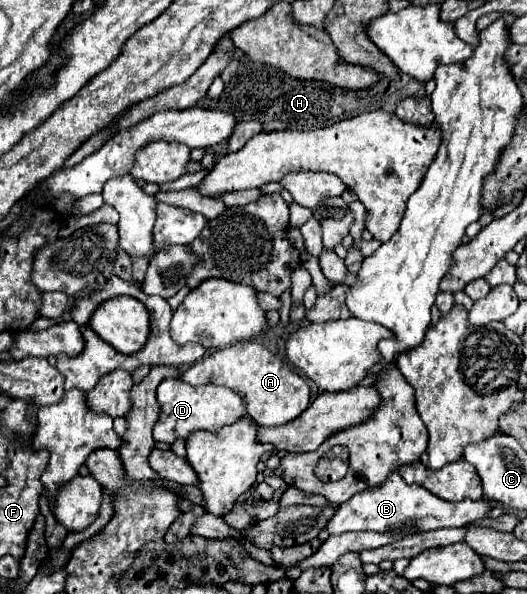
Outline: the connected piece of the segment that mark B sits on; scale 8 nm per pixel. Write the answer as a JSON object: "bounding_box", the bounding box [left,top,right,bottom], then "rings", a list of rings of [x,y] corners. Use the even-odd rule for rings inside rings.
{"bounding_box":[327,471,491,535],"rings":[[[393,471],[385,483],[365,489],[357,493],[347,503],[339,505],[333,519],[329,521],[327,529],[331,535],[339,535],[345,531],[401,531],[401,527],[413,527],[415,532],[427,532],[440,528],[462,527],[466,524],[485,519],[489,515],[491,507],[487,501],[471,501],[465,499],[461,503],[449,503],[441,501],[439,497],[433,497],[427,489],[421,489],[421,485],[405,483],[397,471]]]}

